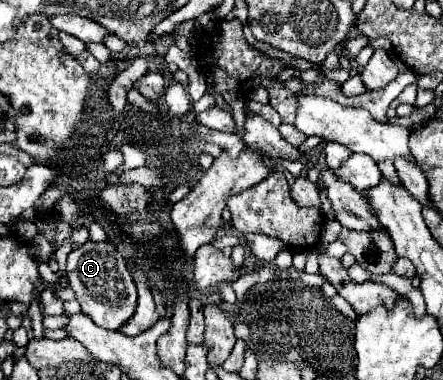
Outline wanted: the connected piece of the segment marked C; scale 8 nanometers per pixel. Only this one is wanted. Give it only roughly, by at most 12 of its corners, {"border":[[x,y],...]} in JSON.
{"border":[[83,243],[65,275],[81,311],[119,331],[137,287],[113,243]]}

